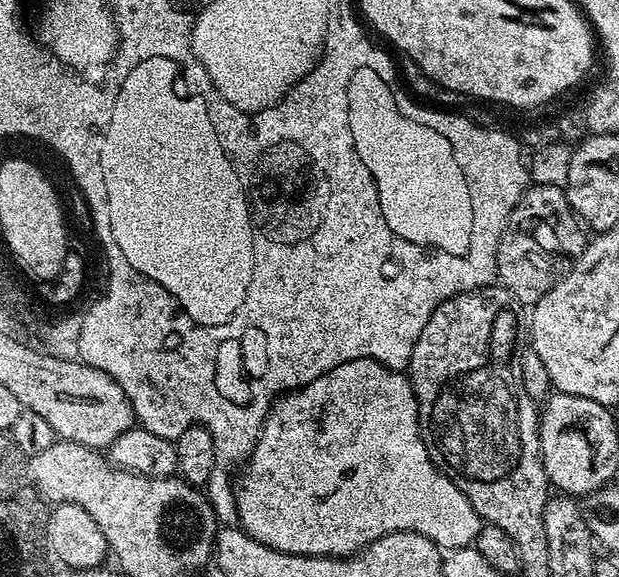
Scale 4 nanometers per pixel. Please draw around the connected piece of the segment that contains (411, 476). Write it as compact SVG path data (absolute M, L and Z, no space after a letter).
M347 360L334 370L314 378L304 388L297 388L285 392L272 401L264 423L260 426L260 434L256 438L256 445L249 452L244 473L240 481L235 481L236 493L236 520L239 527L250 538L259 544L265 544L279 552L289 552L295 556L334 556L347 558L373 544L378 538L389 536L395 532L417 532L427 540L433 540L441 550L455 550L475 545L476 536L480 533L482 521L474 513L472 503L466 498L462 490L450 477L438 467L433 453L424 444L424 437L420 434L420 411L416 405L416 395L412 389L412 382L403 371L387 368L377 360Z

